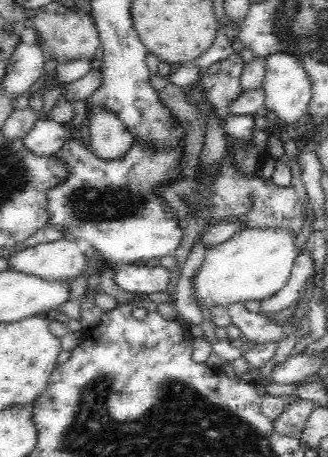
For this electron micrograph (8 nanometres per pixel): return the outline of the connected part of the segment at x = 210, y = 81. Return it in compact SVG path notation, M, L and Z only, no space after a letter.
M235 52L223 61L217 61L209 66L203 74L203 95L209 101L219 118L219 126L224 127L231 101L241 95L242 84L240 75L244 68L244 61Z

